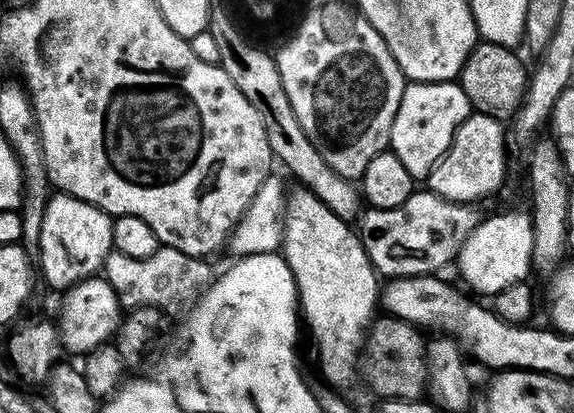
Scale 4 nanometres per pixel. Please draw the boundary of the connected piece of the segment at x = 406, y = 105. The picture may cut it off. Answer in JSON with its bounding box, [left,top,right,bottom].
[389,82,471,182]

